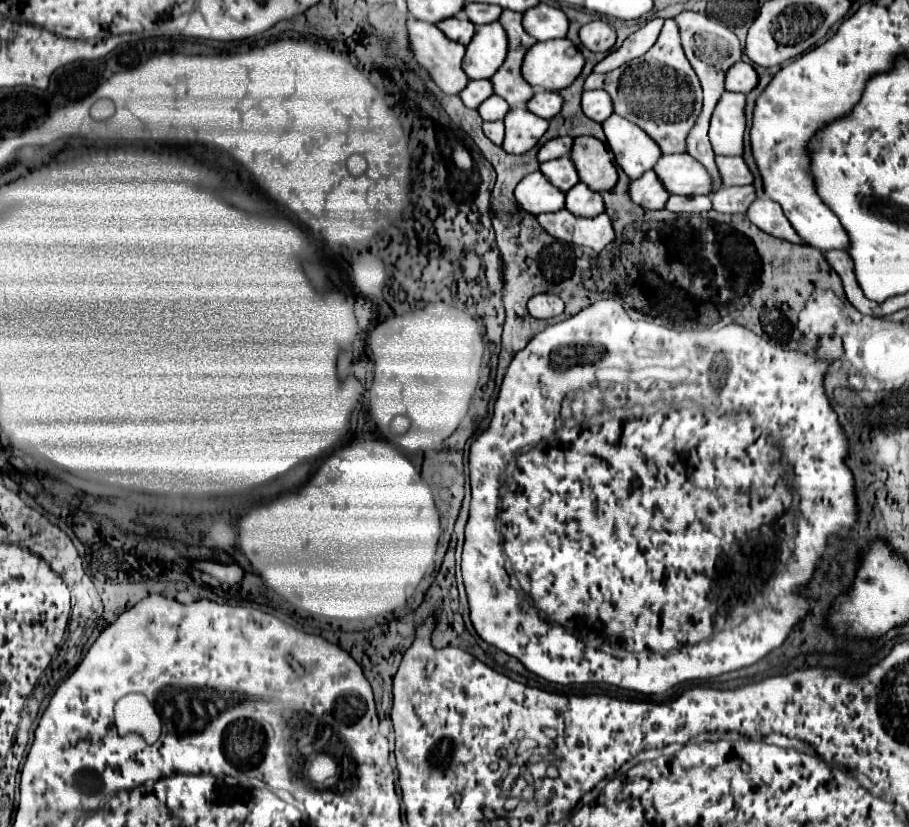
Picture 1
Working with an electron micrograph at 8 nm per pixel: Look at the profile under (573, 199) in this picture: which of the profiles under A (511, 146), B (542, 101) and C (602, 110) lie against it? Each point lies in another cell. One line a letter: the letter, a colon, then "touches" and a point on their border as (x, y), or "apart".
A: apart
B: apart
C: apart

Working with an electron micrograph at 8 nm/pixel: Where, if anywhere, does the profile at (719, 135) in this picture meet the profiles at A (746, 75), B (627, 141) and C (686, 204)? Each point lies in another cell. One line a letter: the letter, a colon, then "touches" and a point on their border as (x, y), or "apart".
A: touches (736, 91)
B: apart
C: apart

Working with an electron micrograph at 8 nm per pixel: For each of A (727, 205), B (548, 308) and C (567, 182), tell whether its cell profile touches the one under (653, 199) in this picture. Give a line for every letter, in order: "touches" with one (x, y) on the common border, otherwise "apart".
A: apart
B: apart
C: apart

